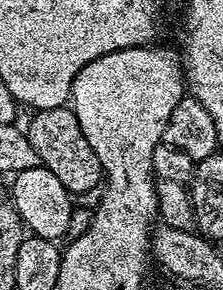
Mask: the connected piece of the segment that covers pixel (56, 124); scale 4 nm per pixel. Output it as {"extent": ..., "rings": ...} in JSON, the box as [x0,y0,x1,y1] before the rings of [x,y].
{"extent":[28,108,104,195],"rings":[[[73,108],[40,109],[33,116],[28,136],[32,147],[36,147],[40,165],[56,175],[71,195],[97,190],[104,181],[102,164],[96,159],[96,151],[92,151],[88,139],[84,139],[84,131],[80,131]]]}

